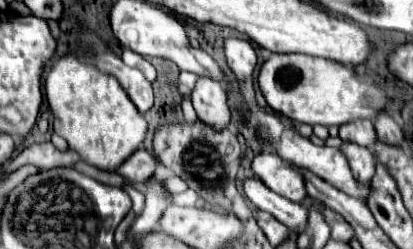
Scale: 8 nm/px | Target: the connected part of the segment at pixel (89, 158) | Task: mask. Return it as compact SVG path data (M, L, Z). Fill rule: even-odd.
M79 54L63 56L53 64L45 76L45 92L53 112L55 134L65 138L69 150L75 150L83 162L105 172L115 172L131 152L141 148L147 134L147 120L113 76L85 64Z

